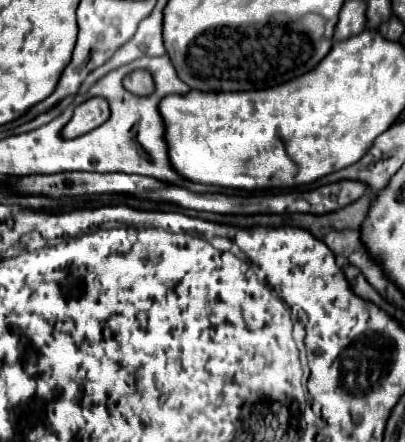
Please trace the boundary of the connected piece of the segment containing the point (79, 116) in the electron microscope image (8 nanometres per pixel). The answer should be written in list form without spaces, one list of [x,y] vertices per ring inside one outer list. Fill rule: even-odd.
[[[92,97],[74,109],[70,123],[62,129],[62,139],[76,139],[102,125],[108,117],[110,117],[108,101],[102,97]]]

